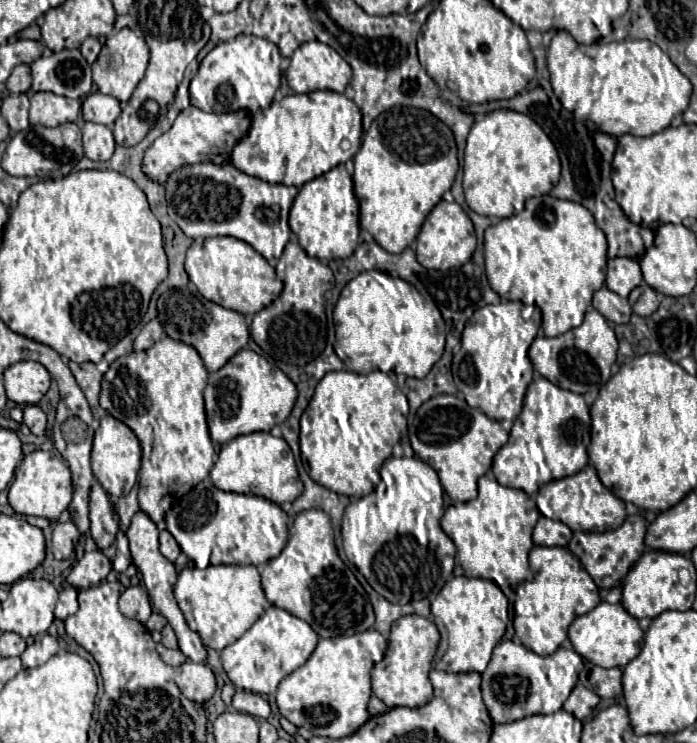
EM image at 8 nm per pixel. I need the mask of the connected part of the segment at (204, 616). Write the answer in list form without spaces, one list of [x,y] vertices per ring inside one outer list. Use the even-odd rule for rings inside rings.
[[[218,565],[207,566],[205,570],[199,568],[185,568],[181,570],[177,584],[175,584],[175,598],[179,608],[185,614],[187,624],[201,634],[203,642],[207,648],[215,648],[215,650],[223,650],[227,644],[233,644],[235,640],[239,640],[239,636],[243,636],[243,632],[247,632],[247,628],[251,628],[251,624],[267,610],[269,602],[265,598],[265,592],[261,588],[261,576],[257,572],[257,568],[253,565]]]

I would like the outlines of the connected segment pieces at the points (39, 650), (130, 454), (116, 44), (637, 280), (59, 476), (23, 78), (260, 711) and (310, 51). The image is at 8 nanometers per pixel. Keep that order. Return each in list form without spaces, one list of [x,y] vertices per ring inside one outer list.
[[[41,634],[37,636],[27,648],[25,652],[21,654],[21,660],[23,660],[23,668],[35,668],[35,666],[41,666],[45,664],[51,656],[55,656],[59,652],[59,644],[53,636],[49,634]]]
[[[109,414],[103,416],[103,420],[99,422],[99,428],[95,430],[91,464],[93,464],[95,478],[99,480],[99,484],[105,488],[105,492],[109,496],[119,498],[119,496],[127,494],[137,480],[137,472],[139,472],[139,464],[141,464],[141,446],[139,446],[135,432],[131,432],[131,428],[127,428],[123,422],[115,420],[113,416],[109,416]]]
[[[123,28],[117,34],[107,38],[95,64],[91,64],[93,82],[97,84],[99,92],[109,94],[117,98],[121,104],[125,104],[131,98],[131,92],[135,92],[139,80],[143,78],[143,72],[147,70],[147,62],[149,62],[149,48],[145,40],[135,36],[135,32],[131,32],[129,28]]]
[[[611,258],[607,262],[607,278],[605,278],[605,286],[627,298],[629,292],[633,288],[637,288],[643,280],[643,274],[641,274],[641,268],[639,268],[639,262],[637,260],[631,260],[631,258]]]
[[[35,450],[23,456],[21,464],[15,470],[13,484],[9,486],[9,504],[17,514],[23,516],[41,516],[57,520],[63,510],[67,510],[73,496],[71,472],[67,462],[53,450]]]
[[[19,64],[13,68],[11,76],[7,78],[5,86],[9,88],[9,92],[13,94],[23,94],[23,92],[29,92],[31,88],[31,68],[27,64]]]
[[[237,690],[235,692],[231,706],[235,710],[239,710],[239,712],[245,712],[245,714],[251,714],[251,716],[259,716],[259,718],[267,718],[271,714],[269,704],[259,694],[245,692],[245,690]]]
[[[311,40],[311,42],[301,44],[293,52],[289,68],[285,72],[285,78],[287,78],[289,88],[299,94],[313,92],[313,90],[333,90],[333,92],[343,94],[349,80],[351,80],[351,66],[331,46],[327,46],[319,40]]]

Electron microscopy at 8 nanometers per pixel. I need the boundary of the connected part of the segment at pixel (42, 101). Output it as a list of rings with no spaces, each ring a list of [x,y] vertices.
[[[35,92],[31,96],[29,122],[41,126],[59,126],[67,122],[77,122],[81,114],[81,102],[53,92]]]

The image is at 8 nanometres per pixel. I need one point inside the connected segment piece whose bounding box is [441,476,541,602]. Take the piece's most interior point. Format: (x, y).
(492, 534)

